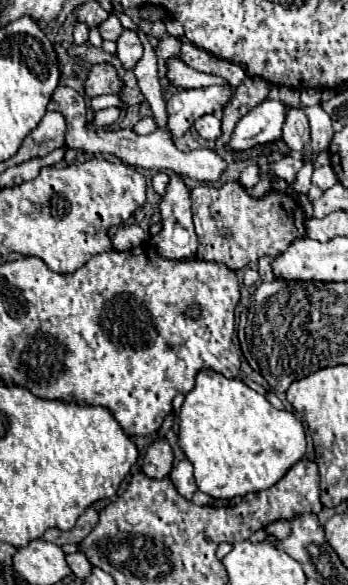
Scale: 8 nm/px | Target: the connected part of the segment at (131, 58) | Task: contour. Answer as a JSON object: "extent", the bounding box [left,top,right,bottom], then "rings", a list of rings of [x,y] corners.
{"extent":[117,28,143,68],"rings":[[[123,28],[121,36],[117,38],[117,56],[125,68],[135,68],[135,64],[143,56],[143,46],[137,32]]]}

